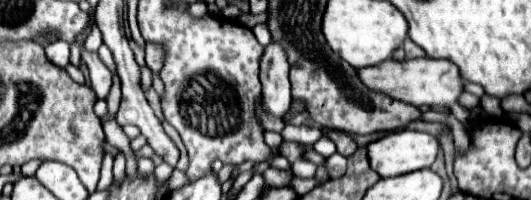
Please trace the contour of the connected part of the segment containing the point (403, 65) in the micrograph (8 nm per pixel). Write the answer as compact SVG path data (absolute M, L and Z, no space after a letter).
M414 58L414 60L386 60L372 68L360 68L358 70L360 80L378 92L384 92L396 100L404 100L414 106L446 106L456 120L468 126L470 118L466 118L466 108L458 102L460 94L464 92L464 80L460 76L460 70L450 60L434 60L434 58Z

